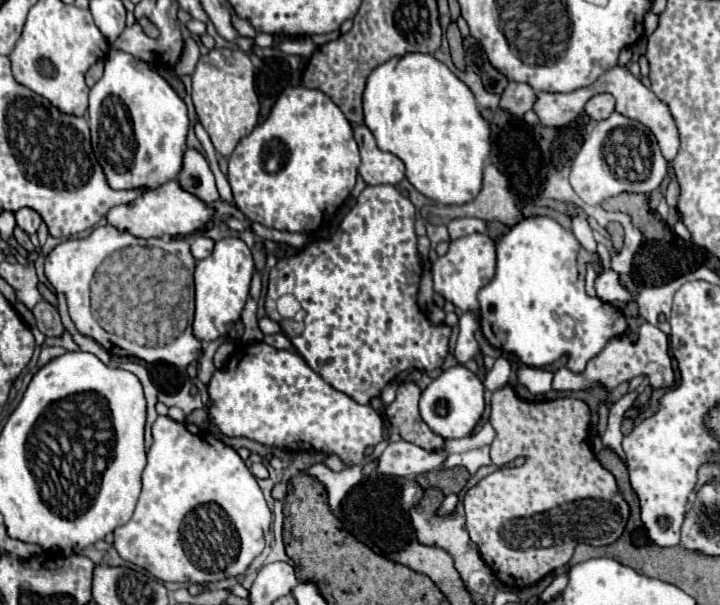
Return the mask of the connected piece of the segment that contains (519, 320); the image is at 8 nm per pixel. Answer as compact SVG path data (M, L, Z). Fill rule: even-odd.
M531 216L523 222L517 222L509 228L497 242L497 268L493 280L479 290L481 304L481 330L491 346L515 354L525 366L541 368L553 362L557 354L569 354L567 368L575 374L581 374L587 362L597 356L605 344L617 336L623 336L627 330L627 322L623 312L619 312L613 304L603 302L595 296L587 296L585 292L585 276L587 264L593 264L595 272L601 272L599 254L587 252L571 230L563 228L549 216Z

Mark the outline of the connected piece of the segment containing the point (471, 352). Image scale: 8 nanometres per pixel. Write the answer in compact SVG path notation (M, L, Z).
M461 318L459 320L459 338L455 344L455 358L459 364L473 360L475 354L479 352L479 344L475 340L477 328L479 328L479 322L475 318Z

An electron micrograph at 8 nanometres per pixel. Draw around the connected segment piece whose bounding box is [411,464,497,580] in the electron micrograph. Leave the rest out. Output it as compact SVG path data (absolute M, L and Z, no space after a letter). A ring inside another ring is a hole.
M489 464L489 466L479 468L477 474L471 476L471 480L467 482L467 486L459 493L459 503L451 516L445 516L445 518L443 518L443 516L435 516L435 511L438 508L431 508L431 506L429 506L429 500L425 500L425 495L419 504L411 510L411 520L413 520L413 524L415 524L415 534L417 534L419 542L421 542L421 544L427 544L427 546L439 546L439 548L451 552L451 556L453 556L453 560L455 560L455 568L459 570L459 574L463 576L463 580L467 580L471 572L475 572L475 570L485 570L485 568L487 568L487 564L483 562L483 558L481 558L481 554L479 554L477 544L471 542L471 538L469 538L469 534L467 534L465 528L466 517L462 504L463 495L469 488L473 488L481 478L485 478L487 474L491 474L491 472L495 472L495 470L497 470L497 466L495 466L495 464Z

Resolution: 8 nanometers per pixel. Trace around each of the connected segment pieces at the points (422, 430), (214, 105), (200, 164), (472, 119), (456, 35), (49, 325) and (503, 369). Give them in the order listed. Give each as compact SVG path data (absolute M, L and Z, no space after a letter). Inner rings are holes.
M401 382L397 390L395 402L391 402L385 410L391 424L397 424L399 434L403 440L413 442L427 450L441 450L443 438L431 432L431 428L419 416L419 402L421 390L415 382Z
M217 50L199 58L199 64L193 72L193 104L195 112L211 136L215 150L221 156L231 156L237 142L247 136L259 120L259 98L255 94L255 72L247 54L235 58L233 54L243 54L241 50ZM231 54L231 56L227 56Z
M187 148L183 158L183 170L177 180L179 184L183 184L183 188L187 188L191 194L199 196L207 204L213 204L219 200L219 192L215 186L215 178L209 170L209 164L205 156L197 150Z
M405 54L375 68L363 94L365 126L373 132L377 146L399 156L407 168L407 180L427 198L441 204L467 204L483 184L483 166L491 152L489 122L481 116L475 96L443 62L431 54Z
M451 22L449 28L447 28L447 40L449 40L449 48L451 48L451 56L453 56L453 62L457 68L465 68L465 62L463 62L463 38L461 38L461 32L457 28L457 22Z
M41 300L33 308L33 314L35 314L35 320L37 320L37 328L45 336L59 336L63 332L63 324L61 324L61 318L59 318L57 306L49 304L47 300Z
M499 357L491 370L489 370L483 380L483 386L491 392L503 388L511 375L511 365L503 357Z

